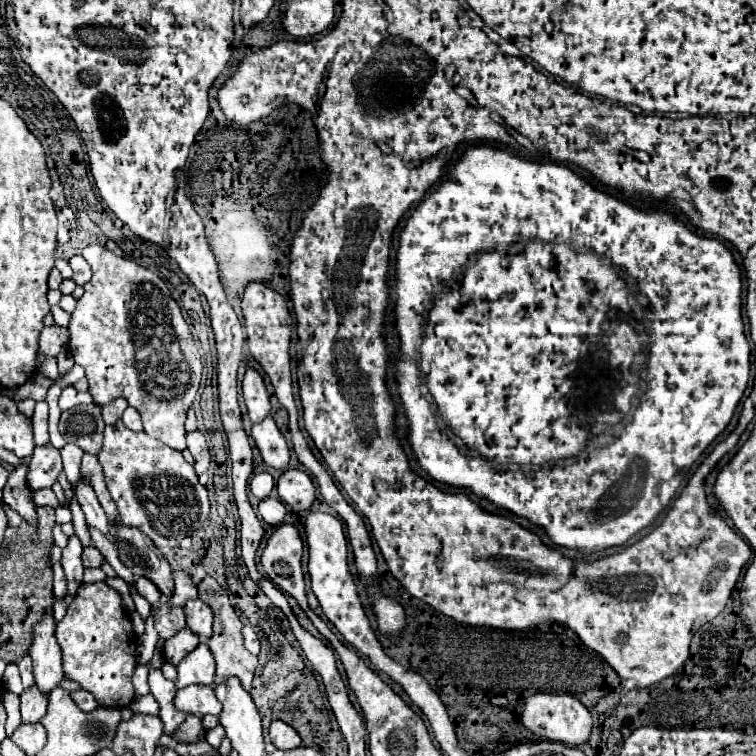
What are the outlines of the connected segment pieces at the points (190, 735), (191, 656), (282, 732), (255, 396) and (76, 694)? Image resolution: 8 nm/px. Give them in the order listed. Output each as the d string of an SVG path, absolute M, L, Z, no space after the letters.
M186 715L184 723L176 729L174 739L176 739L178 743L192 743L200 733L202 733L202 723L200 723L200 719L194 717L194 715Z
M200 643L192 653L188 653L178 663L178 679L176 689L188 687L192 683L212 685L214 681L214 657L206 643Z
M272 721L270 725L270 741L278 747L278 749L296 749L302 745L302 739L300 735L290 727L286 725L284 721Z
M246 369L244 381L242 381L242 393L244 393L250 421L252 423L264 421L264 417L270 413L270 399L268 399L268 391L258 371Z
M78 689L78 691L72 691L70 695L72 695L72 701L74 701L80 709L84 709L84 711L92 711L92 709L96 709L94 697L92 697L88 691Z

